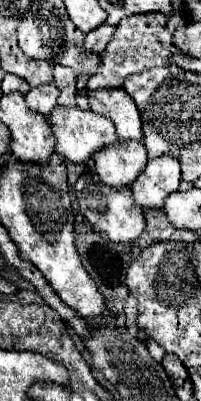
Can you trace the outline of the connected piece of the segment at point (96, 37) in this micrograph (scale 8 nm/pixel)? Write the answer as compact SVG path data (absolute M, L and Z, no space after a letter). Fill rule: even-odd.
M102 24L100 28L88 32L84 36L84 50L88 50L88 52L104 52L104 48L108 46L108 42L114 36L114 30L116 28L110 26L110 24Z

